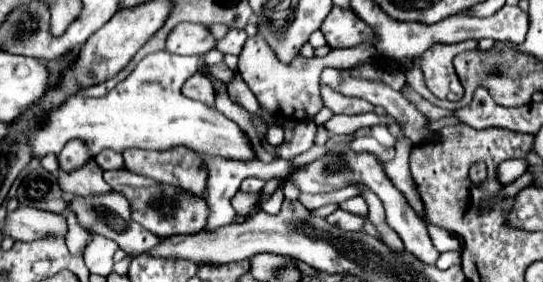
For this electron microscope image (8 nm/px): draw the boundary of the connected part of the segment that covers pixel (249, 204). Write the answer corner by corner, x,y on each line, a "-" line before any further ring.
238,191
238,193
232,197
232,207
236,209
238,215
248,217
250,211
252,211
252,207
254,207
254,203
258,201
258,197
260,197
260,193
256,193
256,195
246,195
246,193

